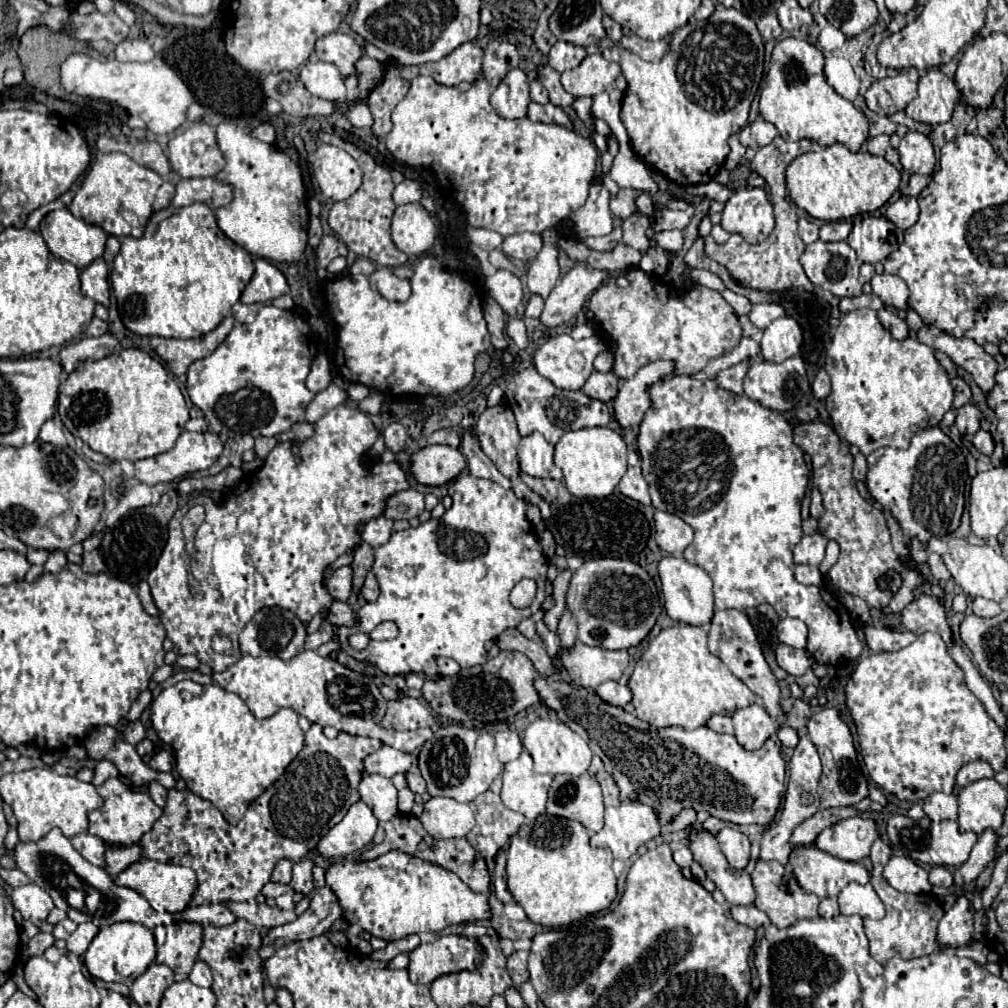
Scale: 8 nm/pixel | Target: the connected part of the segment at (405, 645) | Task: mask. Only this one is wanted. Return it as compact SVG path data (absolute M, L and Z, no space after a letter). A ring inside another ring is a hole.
M461 474L449 484L449 496L453 498L453 506L439 520L429 520L417 528L409 528L403 532L395 532L387 544L375 550L375 559L371 571L377 578L381 594L377 602L365 604L357 616L359 624L353 628L337 628L337 636L345 646L345 640L351 634L371 634L373 628L385 620L397 624L399 634L393 640L369 640L365 650L353 650L351 656L357 660L365 660L377 666L381 672L395 674L425 674L437 676L437 658L447 656L453 658L461 668L485 664L487 650L485 642L497 638L503 630L515 628L523 618L531 616L541 608L545 600L545 580L547 580L547 558L533 536L533 526L527 520L527 504L517 498L513 490L505 490L499 484L483 478L475 478L471 474ZM531 578L537 582L537 598L533 606L525 610L517 610L509 602L511 588L521 580Z

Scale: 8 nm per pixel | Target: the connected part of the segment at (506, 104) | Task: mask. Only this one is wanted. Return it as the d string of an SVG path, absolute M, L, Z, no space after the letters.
M519 68L511 70L491 94L491 106L501 118L507 120L525 118L529 102L529 80Z

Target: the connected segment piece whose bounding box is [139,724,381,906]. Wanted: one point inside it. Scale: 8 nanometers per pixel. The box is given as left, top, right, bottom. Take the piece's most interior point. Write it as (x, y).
(231, 862)

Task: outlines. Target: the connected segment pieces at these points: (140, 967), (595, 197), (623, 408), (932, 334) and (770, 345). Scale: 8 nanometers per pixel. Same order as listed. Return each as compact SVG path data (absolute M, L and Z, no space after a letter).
M119 922L99 930L85 952L85 966L91 976L103 982L127 982L131 984L141 976L155 960L155 936L149 928L135 922Z
M593 178L589 186L589 198L587 202L569 214L569 220L573 222L571 234L579 240L589 236L605 236L613 230L613 216L609 210L611 194L603 186L601 178Z
M653 362L641 368L631 380L625 380L619 388L617 398L613 400L617 424L625 430L639 424L643 420L645 410L649 408L649 396L647 396L649 384L655 384L657 380L671 374L673 374L673 364Z
M921 326L921 330L917 332L917 340L945 352L957 366L961 366L973 376L973 380L983 392L989 392L995 386L995 374L999 366L995 358L989 356L975 340L955 338L935 326Z
M787 316L777 318L763 330L763 338L759 342L761 356L769 362L783 362L795 354L799 354L801 348L801 328L797 328L795 320L789 320Z

